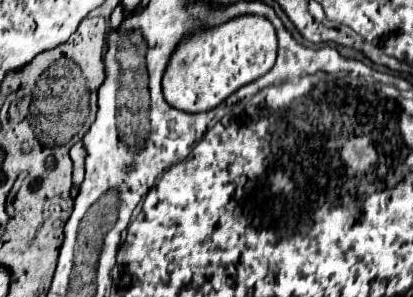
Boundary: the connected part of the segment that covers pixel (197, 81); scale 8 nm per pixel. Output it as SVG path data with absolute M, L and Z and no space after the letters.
M235 16L213 28L197 28L175 46L163 76L165 100L185 112L207 112L219 106L241 86L271 70L277 56L277 36L263 16Z

